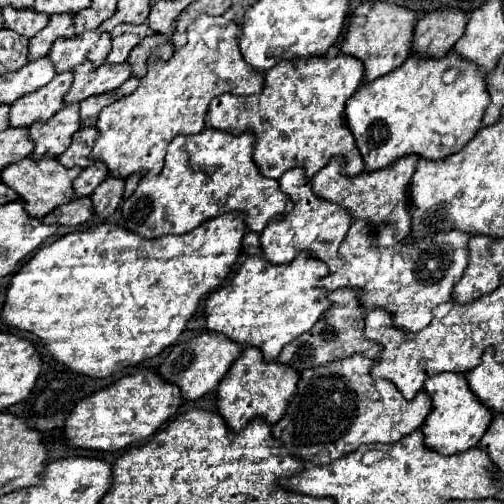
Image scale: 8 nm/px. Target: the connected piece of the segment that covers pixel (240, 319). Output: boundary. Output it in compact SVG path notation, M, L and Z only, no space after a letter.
M300 254L286 266L274 266L262 260L262 256L248 256L234 278L206 298L206 330L224 334L242 346L256 346L262 350L264 362L272 362L288 342L308 332L308 328L328 310L326 292L314 288L314 282L326 274L328 266L306 254Z

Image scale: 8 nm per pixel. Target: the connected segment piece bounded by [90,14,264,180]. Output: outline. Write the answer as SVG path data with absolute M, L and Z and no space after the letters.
M200 16L194 20L192 26L188 26L188 42L180 50L174 52L174 56L168 62L162 60L148 60L148 74L140 80L140 86L134 94L116 100L114 104L106 106L96 122L98 138L94 142L90 160L104 162L110 176L126 180L132 174L144 174L144 172L160 172L164 164L166 146L180 134L198 134L204 128L204 116L212 102L212 98L220 94L236 94L236 96L252 96L258 94L264 86L264 78L260 72L252 70L240 54L238 48L238 36L242 32L242 26L226 20L224 16Z

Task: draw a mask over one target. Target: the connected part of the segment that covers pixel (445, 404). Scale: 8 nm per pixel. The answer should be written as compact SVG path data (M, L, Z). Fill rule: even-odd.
M442 372L424 382L424 390L432 400L432 410L424 420L422 434L424 434L424 444L432 450L436 450L442 456L450 454L460 454L470 448L474 448L484 432L488 430L492 422L492 410L486 408L468 388L466 376L464 374L452 374L452 372Z

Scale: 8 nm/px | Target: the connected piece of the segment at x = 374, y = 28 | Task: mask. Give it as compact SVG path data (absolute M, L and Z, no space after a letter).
M364 2L360 4L348 24L348 30L342 38L340 54L354 56L364 64L364 82L372 82L390 70L402 66L410 56L412 46L412 32L416 24L416 12L388 4L388 2Z

